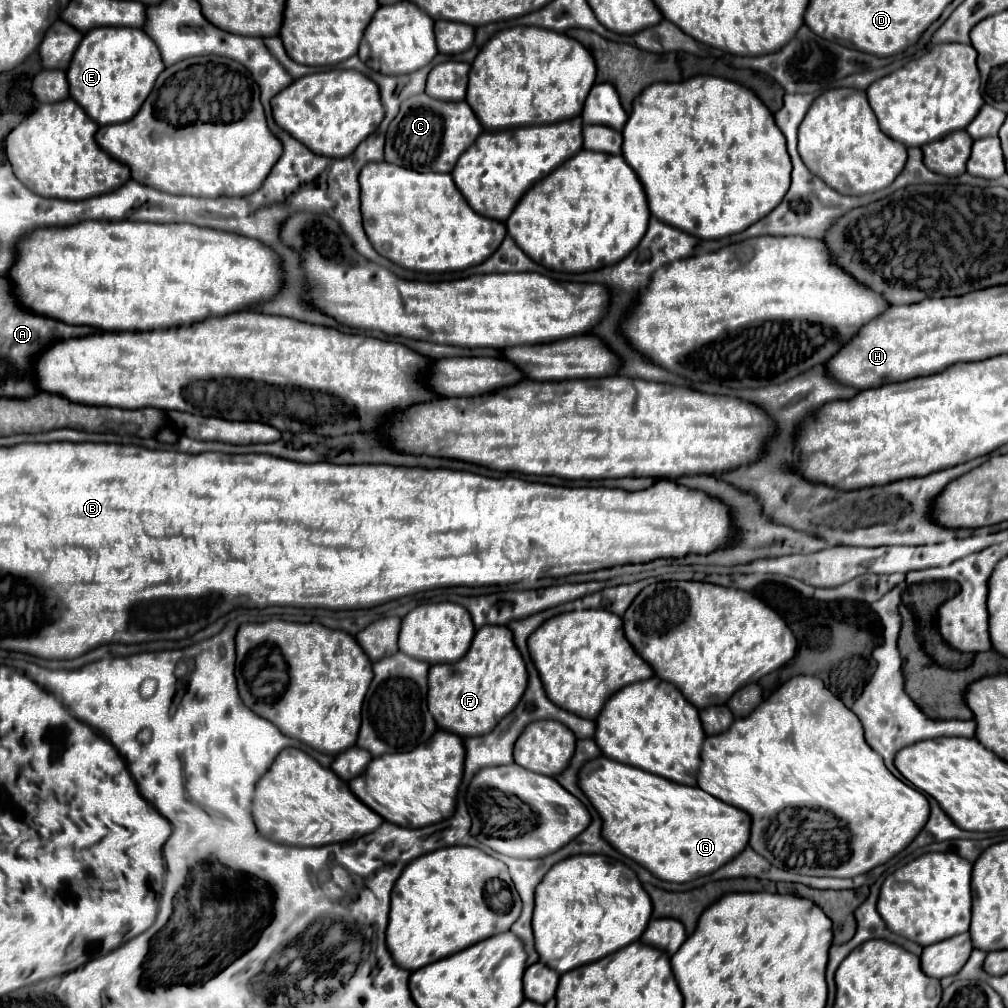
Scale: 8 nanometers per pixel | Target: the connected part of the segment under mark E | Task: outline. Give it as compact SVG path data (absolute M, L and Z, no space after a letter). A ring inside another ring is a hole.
M94 28L84 34L68 68L70 96L100 126L130 120L164 70L158 46L140 28Z

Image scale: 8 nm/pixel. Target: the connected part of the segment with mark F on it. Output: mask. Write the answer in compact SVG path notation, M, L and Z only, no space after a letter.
M486 626L476 632L472 646L462 660L454 662L454 664L434 664L430 668L428 686L430 686L428 688L428 706L430 706L430 712L434 714L438 728L456 732L462 738L470 738L470 736L482 736L486 732L492 732L494 726L518 706L518 702L522 700L526 686L528 686L528 670L526 670L520 650L514 646L510 628Z

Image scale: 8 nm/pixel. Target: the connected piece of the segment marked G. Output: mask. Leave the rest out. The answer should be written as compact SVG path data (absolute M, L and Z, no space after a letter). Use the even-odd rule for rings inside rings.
M606 756L588 760L580 770L578 784L604 822L602 836L606 836L606 840L620 854L632 858L660 880L680 884L680 882L690 882L694 878L706 876L718 870L720 866L728 864L748 846L750 826L752 826L750 814L746 814L736 806L724 804L722 800L716 800L714 796L710 796L700 788L674 784L662 776L644 772L634 766L626 766L622 762L614 762Z

